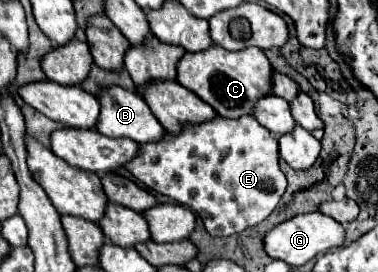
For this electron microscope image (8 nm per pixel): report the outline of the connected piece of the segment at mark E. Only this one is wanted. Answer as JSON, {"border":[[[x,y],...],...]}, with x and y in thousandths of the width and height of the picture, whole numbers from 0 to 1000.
{"border":[[[574,430],[516,467],[489,467],[479,496],[442,489],[421,526],[373,533],[373,570],[336,599],[331,621],[341,621],[389,695],[442,717],[521,783],[558,864],[601,871],[690,820],[733,761],[743,717],[754,710],[759,665],[738,621],[733,548],[733,504],[685,460],[675,430],[643,430],[622,445]]]}

